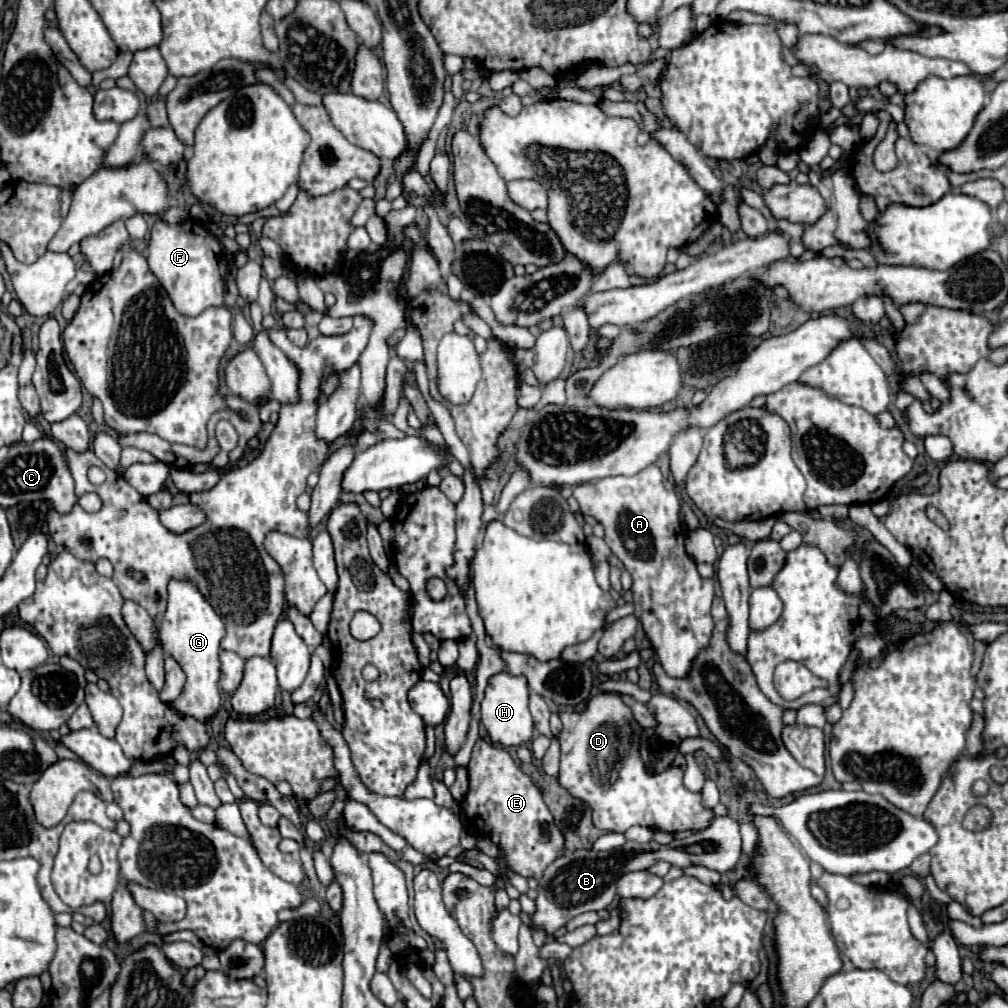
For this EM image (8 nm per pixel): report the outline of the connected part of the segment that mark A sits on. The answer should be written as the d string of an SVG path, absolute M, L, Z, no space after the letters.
M656 464L634 476L610 476L574 488L580 510L594 516L606 530L606 544L632 574L634 614L646 630L664 672L674 678L688 674L696 654L710 642L714 628L710 606L714 582L700 578L696 562L684 550L684 524L680 520L680 498L664 488Z

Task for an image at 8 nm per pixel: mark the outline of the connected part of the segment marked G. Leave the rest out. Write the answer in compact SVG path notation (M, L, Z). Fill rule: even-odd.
M170 580L168 584L168 610L160 622L160 640L164 650L182 666L186 684L182 694L172 702L180 712L208 722L220 708L220 640L226 630L220 616L188 580Z

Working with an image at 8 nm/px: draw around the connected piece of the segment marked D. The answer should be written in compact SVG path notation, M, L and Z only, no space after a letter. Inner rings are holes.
M598 694L588 702L584 712L562 712L560 720L564 728L558 734L562 748L558 780L574 798L590 804L594 826L624 834L630 826L640 824L674 834L680 830L698 832L710 824L712 810L702 806L700 794L692 794L684 788L680 768L670 766L656 776L646 772L636 742L642 730L634 724L632 712L620 694Z

